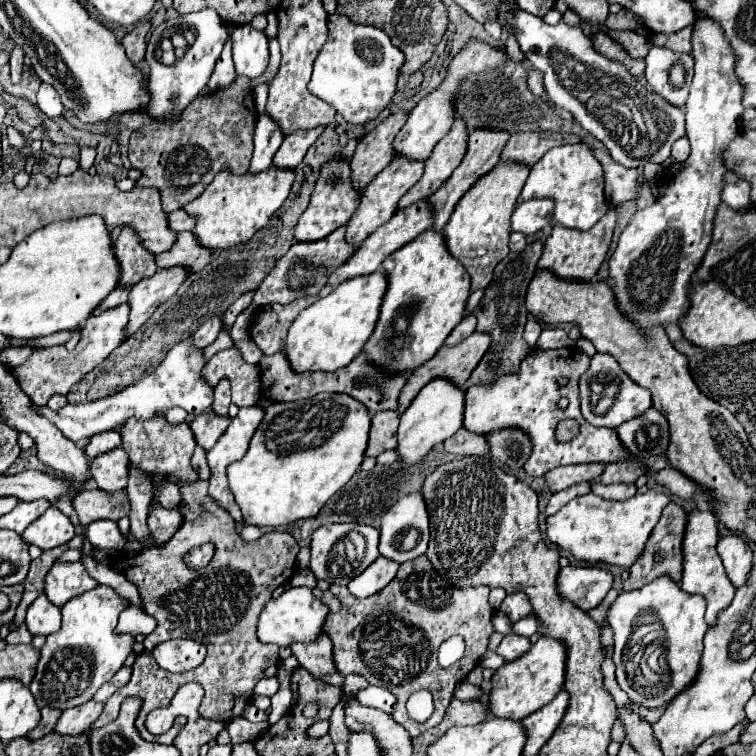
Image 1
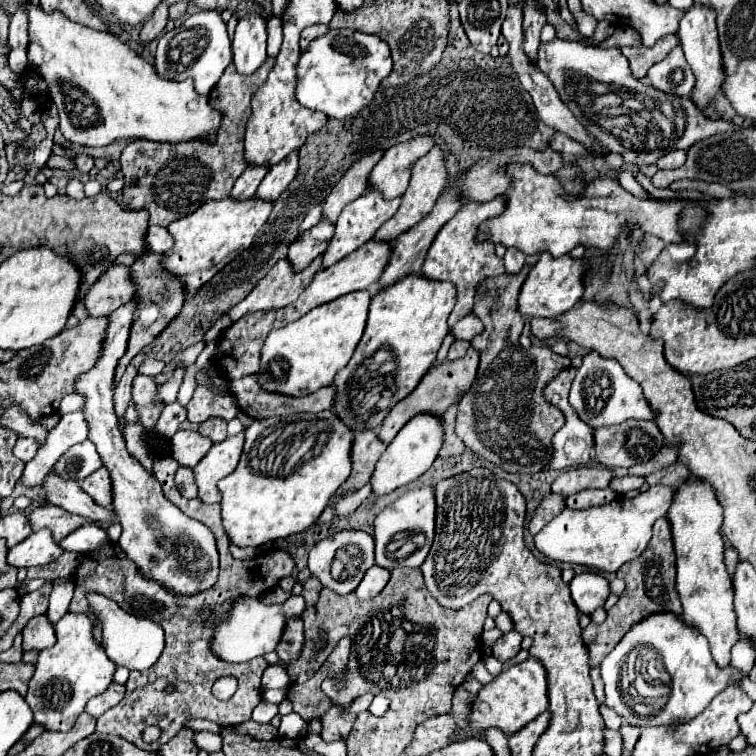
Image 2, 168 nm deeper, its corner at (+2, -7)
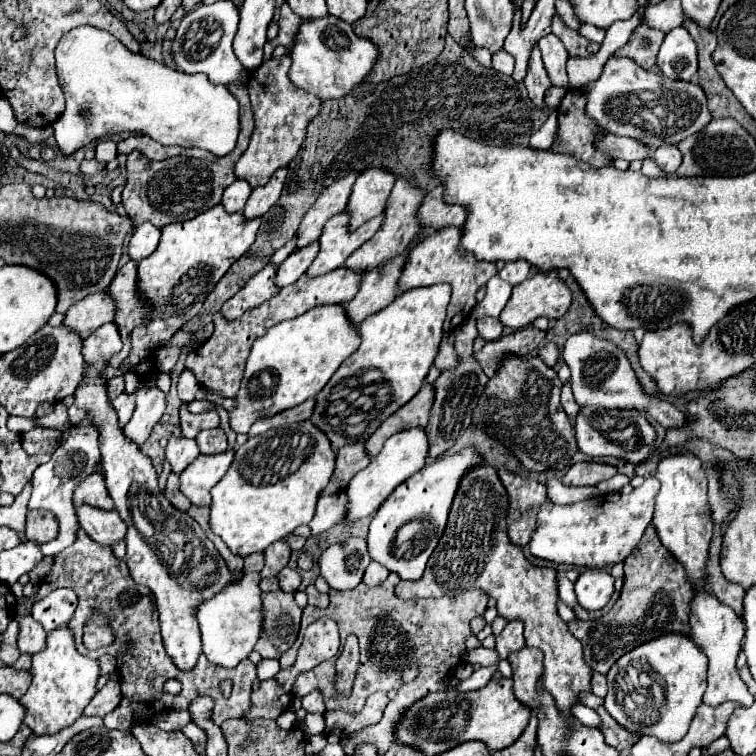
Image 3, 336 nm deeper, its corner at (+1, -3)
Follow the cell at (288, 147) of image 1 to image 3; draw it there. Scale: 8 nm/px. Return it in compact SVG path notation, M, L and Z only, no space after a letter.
M289 167L277 169L265 185L259 185L259 187L253 189L253 193L251 193L251 197L249 197L249 201L243 209L243 215L247 219L265 215L277 203L277 199L281 195L281 189L283 189L283 183L285 183L285 177L287 177L287 169Z

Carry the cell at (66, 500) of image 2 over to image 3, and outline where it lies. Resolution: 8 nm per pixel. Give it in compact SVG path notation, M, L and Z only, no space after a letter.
M79 505L75 509L77 519L81 523L81 527L85 529L85 533L95 539L101 541L103 545L113 545L117 539L125 537L127 525L121 521L119 513L115 509L105 511L105 509L97 509L91 505Z

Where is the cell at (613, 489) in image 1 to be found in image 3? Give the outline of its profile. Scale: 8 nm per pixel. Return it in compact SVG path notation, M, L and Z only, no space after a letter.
M549 479L547 493L549 493L549 499L557 505L573 505L573 503L597 497L599 489L597 487L567 487L559 479Z

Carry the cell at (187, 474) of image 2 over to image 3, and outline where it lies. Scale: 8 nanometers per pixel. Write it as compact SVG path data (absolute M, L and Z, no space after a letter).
M177 473L169 475L164 495L174 507L181 511L187 512L192 505L179 490L179 475Z

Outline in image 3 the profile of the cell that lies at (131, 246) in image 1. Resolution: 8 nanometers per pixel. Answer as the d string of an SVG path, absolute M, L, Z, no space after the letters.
M97 291L81 299L65 313L65 325L81 333L81 337L89 337L97 327L115 319L117 307L115 299L109 291Z

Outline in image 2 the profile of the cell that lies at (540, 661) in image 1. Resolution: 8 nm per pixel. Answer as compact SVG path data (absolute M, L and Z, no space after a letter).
M530 657L520 665L512 665L504 669L494 681L484 685L478 693L478 699L472 701L468 729L458 729L454 733L454 741L464 741L474 735L482 735L490 727L502 729L506 735L514 735L532 719L548 709L548 687L546 687L546 671L538 659Z

